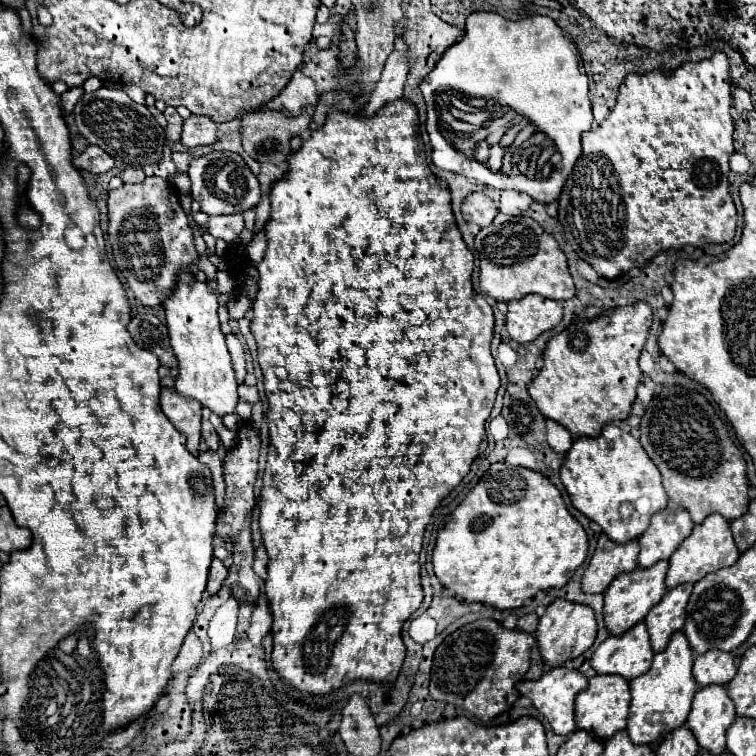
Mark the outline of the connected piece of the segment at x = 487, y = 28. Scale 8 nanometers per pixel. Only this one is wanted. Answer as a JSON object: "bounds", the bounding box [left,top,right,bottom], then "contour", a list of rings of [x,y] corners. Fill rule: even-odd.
{"bounds":[421,12,593,202],"contour":[[[473,12],[467,18],[465,36],[461,42],[453,44],[439,60],[439,64],[429,72],[427,80],[421,84],[425,100],[431,96],[445,96],[459,92],[471,98],[497,100],[503,106],[513,108],[517,114],[527,116],[541,132],[545,132],[557,146],[561,162],[553,168],[551,176],[545,180],[531,180],[523,174],[509,176],[503,172],[491,172],[485,164],[467,158],[459,152],[447,138],[431,140],[433,144],[433,164],[455,174],[475,178],[483,186],[497,190],[517,190],[529,194],[537,202],[553,202],[571,174],[577,158],[581,156],[581,134],[591,130],[593,114],[589,102],[589,82],[585,70],[581,70],[581,58],[571,36],[557,26],[549,16],[531,16],[519,22],[509,22],[499,14]]]}

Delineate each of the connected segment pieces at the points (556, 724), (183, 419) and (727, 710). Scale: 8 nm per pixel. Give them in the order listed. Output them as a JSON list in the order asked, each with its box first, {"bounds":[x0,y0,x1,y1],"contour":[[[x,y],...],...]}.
[{"bounds":[517,666,589,736],"contour":[[[559,666],[559,668],[553,668],[553,670],[545,672],[539,680],[519,682],[517,690],[519,690],[521,696],[527,696],[533,702],[533,706],[549,720],[555,734],[569,736],[569,734],[575,732],[575,718],[573,718],[573,714],[575,714],[575,696],[579,692],[583,692],[587,686],[589,686],[587,678],[579,670]]]},{"bounds":[161,388,201,456],"contour":[[[175,388],[161,390],[161,408],[165,416],[187,436],[187,450],[199,456],[199,424],[201,424],[201,404],[193,398],[179,396]]]},{"bounds":[685,686,735,754],"contour":[[[725,686],[699,688],[685,726],[695,734],[699,746],[711,754],[727,750],[725,732],[735,720],[735,704],[727,696]]]}]

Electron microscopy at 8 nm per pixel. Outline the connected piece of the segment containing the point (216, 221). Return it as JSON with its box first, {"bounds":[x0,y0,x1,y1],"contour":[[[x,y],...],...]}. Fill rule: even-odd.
{"bounds":[209,214,243,242],"contour":[[[231,214],[231,216],[211,216],[209,220],[209,232],[215,238],[223,238],[225,242],[235,240],[243,230],[243,216]]]}

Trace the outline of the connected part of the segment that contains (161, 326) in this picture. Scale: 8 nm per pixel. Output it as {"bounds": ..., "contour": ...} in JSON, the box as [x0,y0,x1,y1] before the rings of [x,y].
{"bounds":[129,312,177,368],"contour":[[[153,312],[137,314],[129,322],[129,334],[141,348],[155,354],[161,360],[161,364],[165,364],[169,368],[177,368],[177,358],[171,350],[163,318],[155,316]]]}

